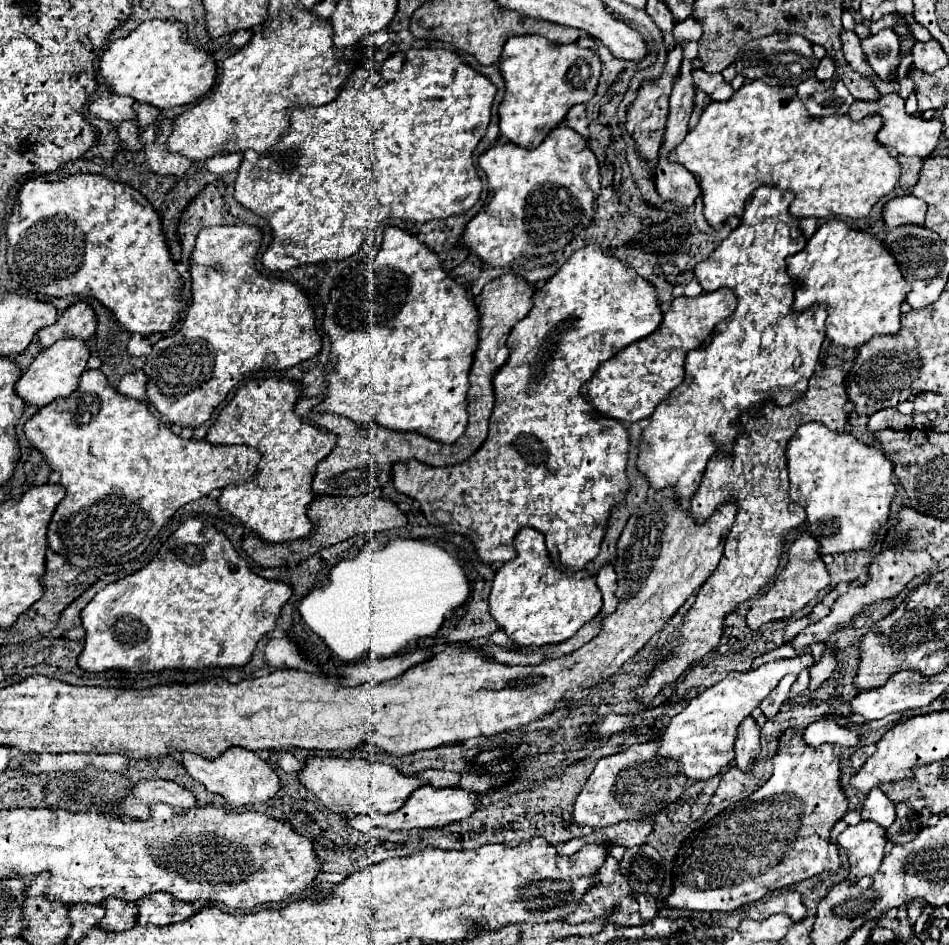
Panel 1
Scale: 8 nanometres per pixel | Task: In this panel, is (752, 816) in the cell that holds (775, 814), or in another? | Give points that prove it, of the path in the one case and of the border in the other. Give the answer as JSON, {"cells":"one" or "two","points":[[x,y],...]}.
{"cells":"one","points":[[773,809]]}

